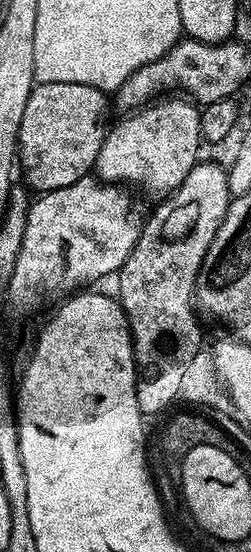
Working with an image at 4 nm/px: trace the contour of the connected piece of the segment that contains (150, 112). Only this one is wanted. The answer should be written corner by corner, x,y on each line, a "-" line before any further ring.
160,98
123,119
121,124
107,129
95,175
105,182
137,184
155,198
170,196
201,159
200,108
188,98

